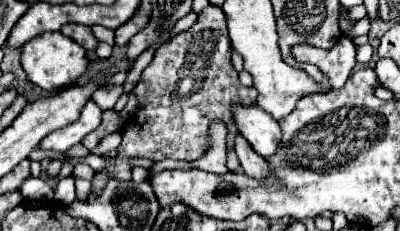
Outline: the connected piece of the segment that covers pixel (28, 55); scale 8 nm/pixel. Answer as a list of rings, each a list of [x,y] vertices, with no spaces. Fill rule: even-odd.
[[[52,31],[52,33],[42,33],[30,39],[30,43],[22,45],[22,67],[26,71],[26,77],[34,85],[38,85],[44,91],[56,91],[76,83],[76,79],[86,71],[88,59],[86,59],[86,49],[82,49],[76,41],[64,37],[58,31]]]

